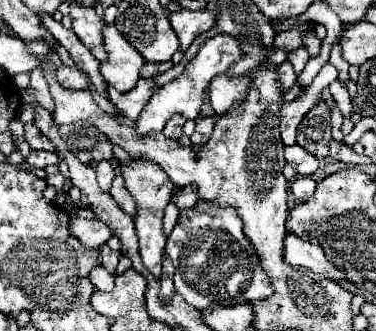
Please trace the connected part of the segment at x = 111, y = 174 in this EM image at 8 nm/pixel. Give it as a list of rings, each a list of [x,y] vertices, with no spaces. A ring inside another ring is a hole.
[[[103,160],[101,164],[97,164],[95,172],[97,172],[97,182],[99,182],[99,186],[101,186],[105,192],[109,192],[111,182],[113,182],[113,178],[115,178],[115,170],[113,170],[111,162],[109,162],[109,160]]]

